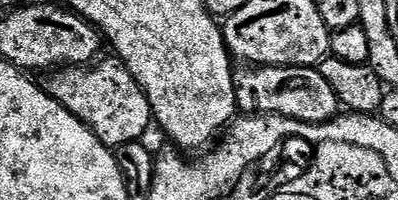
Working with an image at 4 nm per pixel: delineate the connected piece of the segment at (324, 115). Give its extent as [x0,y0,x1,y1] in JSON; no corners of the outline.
[232,65,342,125]

